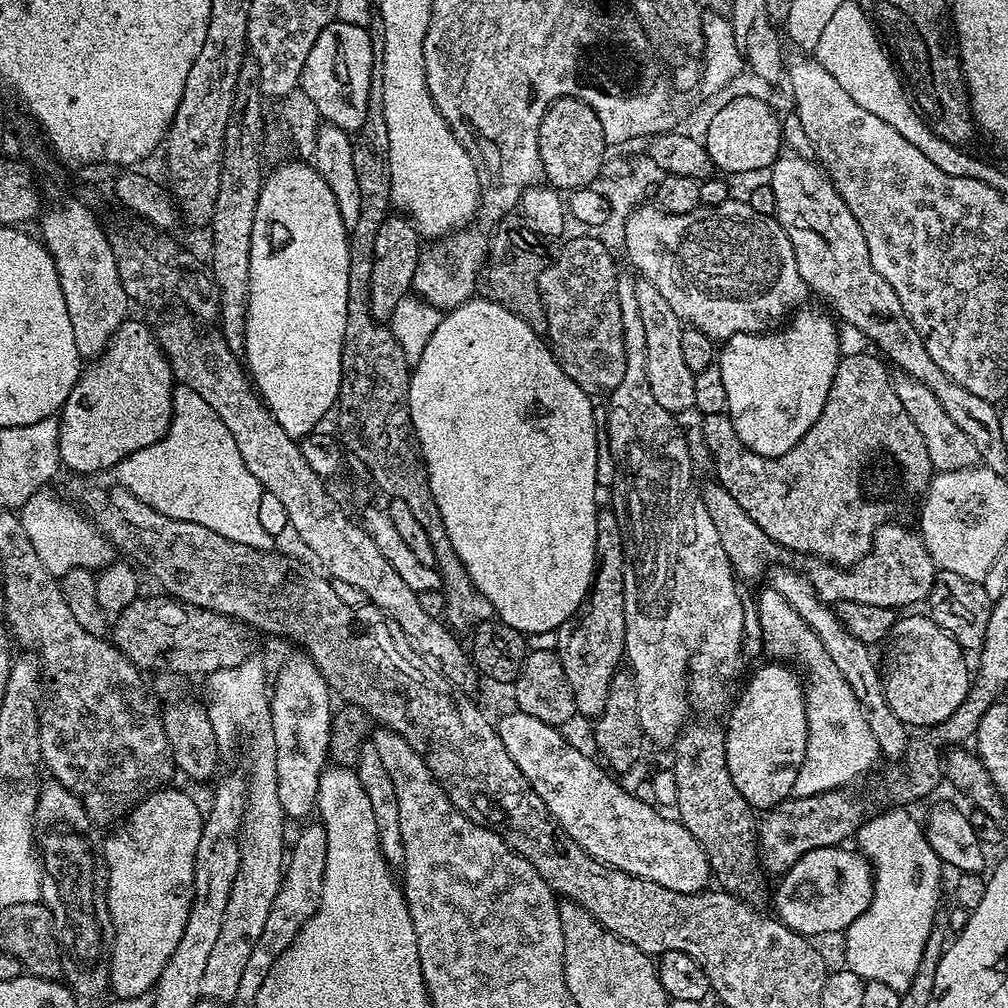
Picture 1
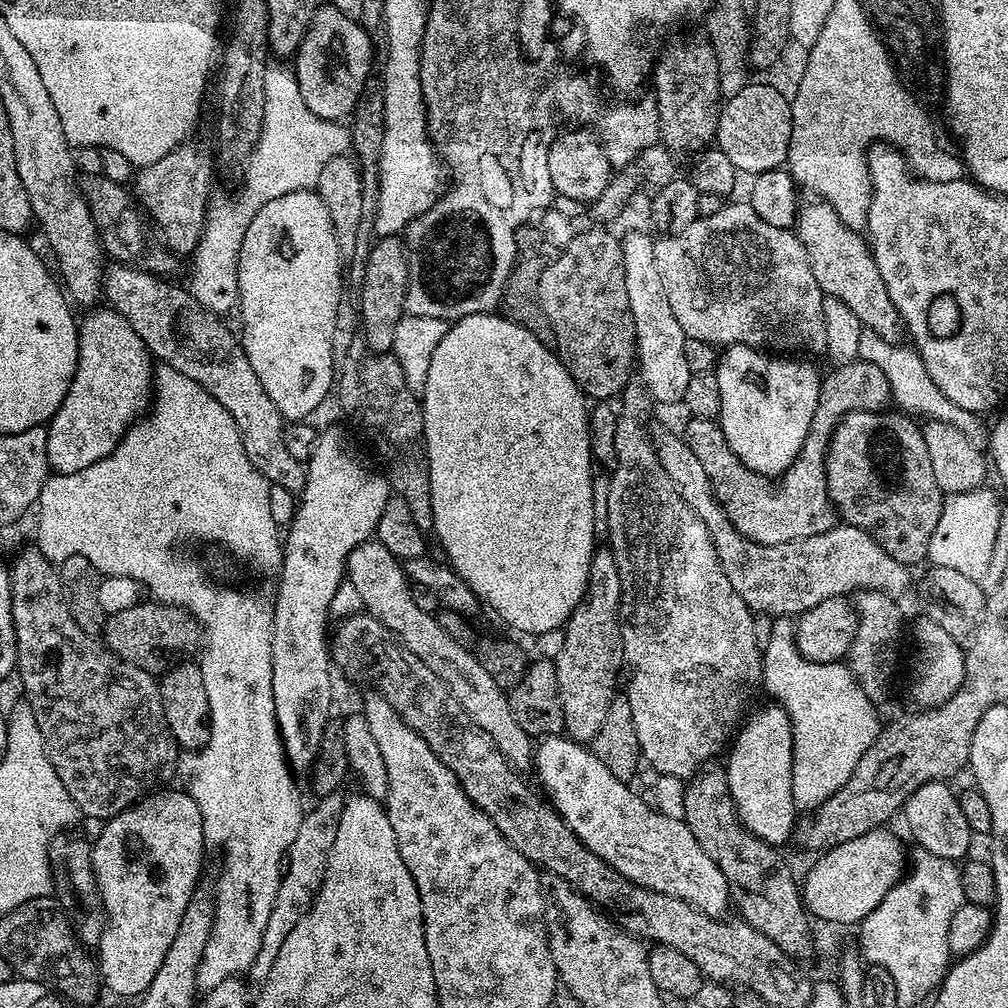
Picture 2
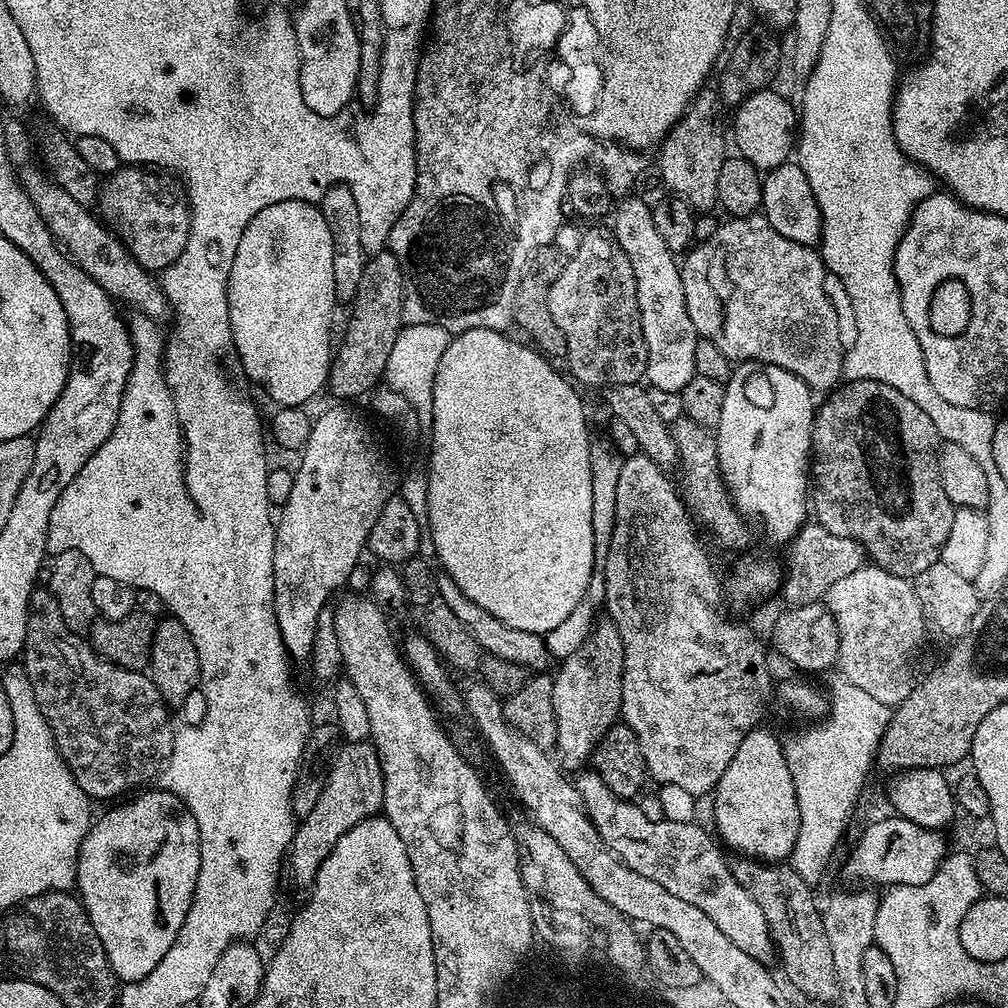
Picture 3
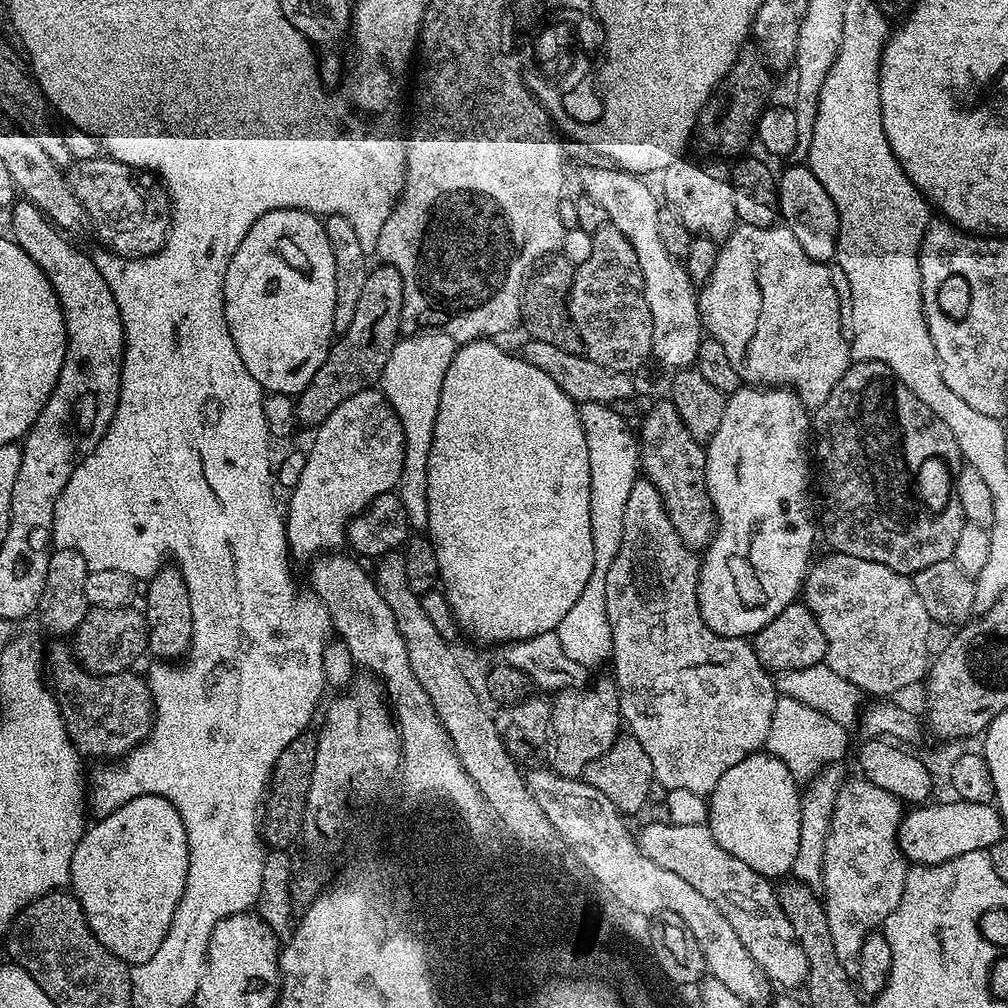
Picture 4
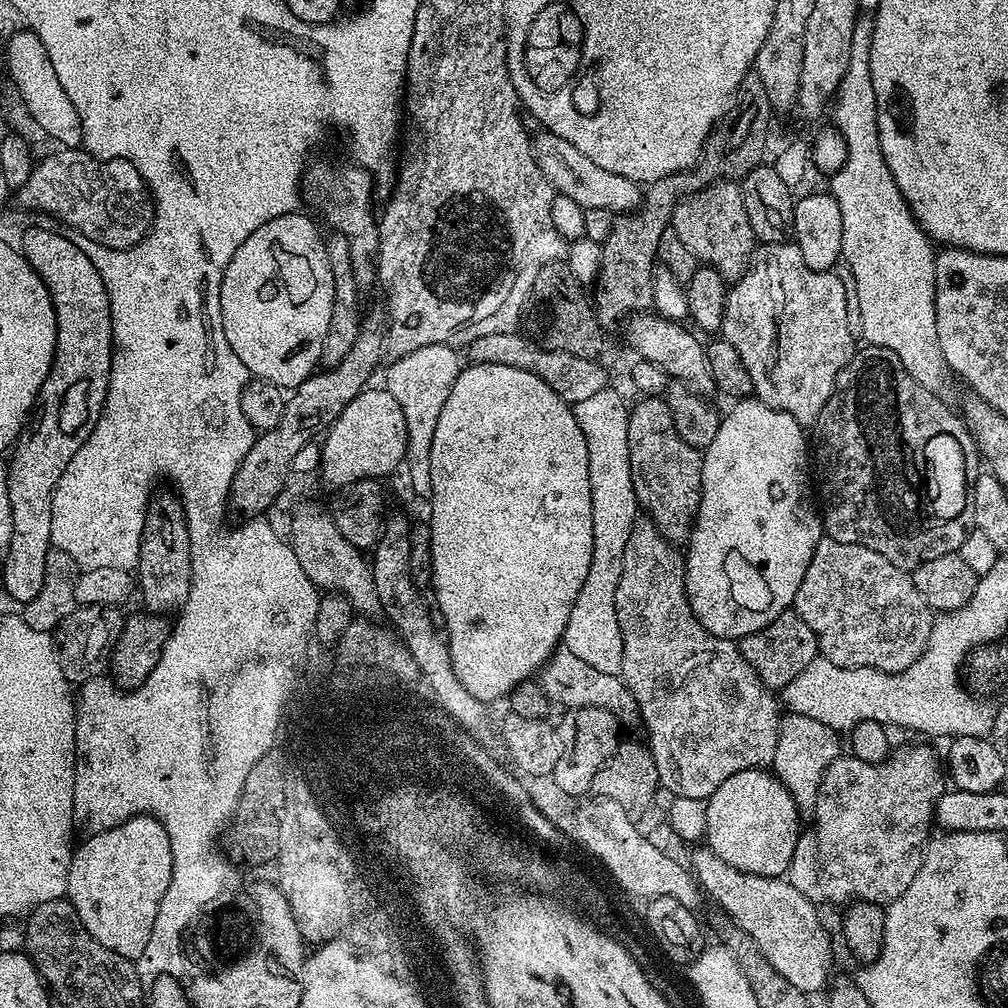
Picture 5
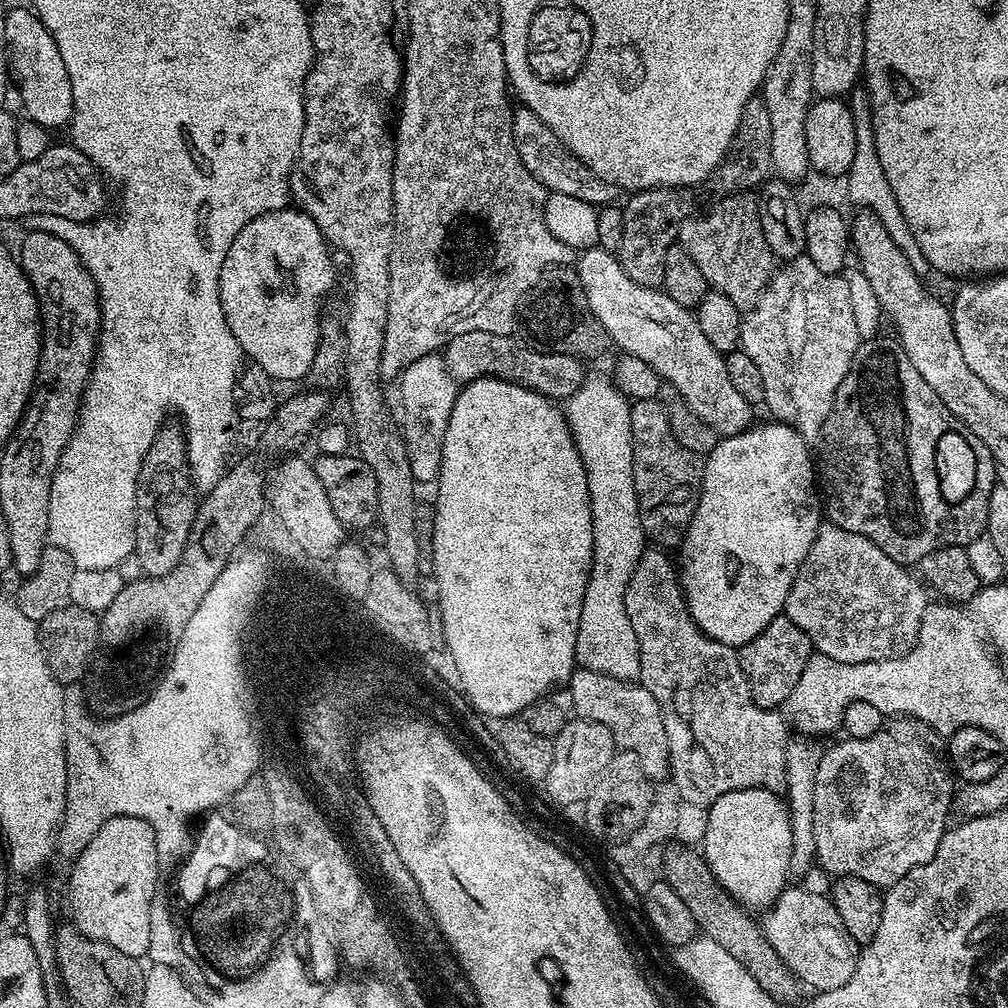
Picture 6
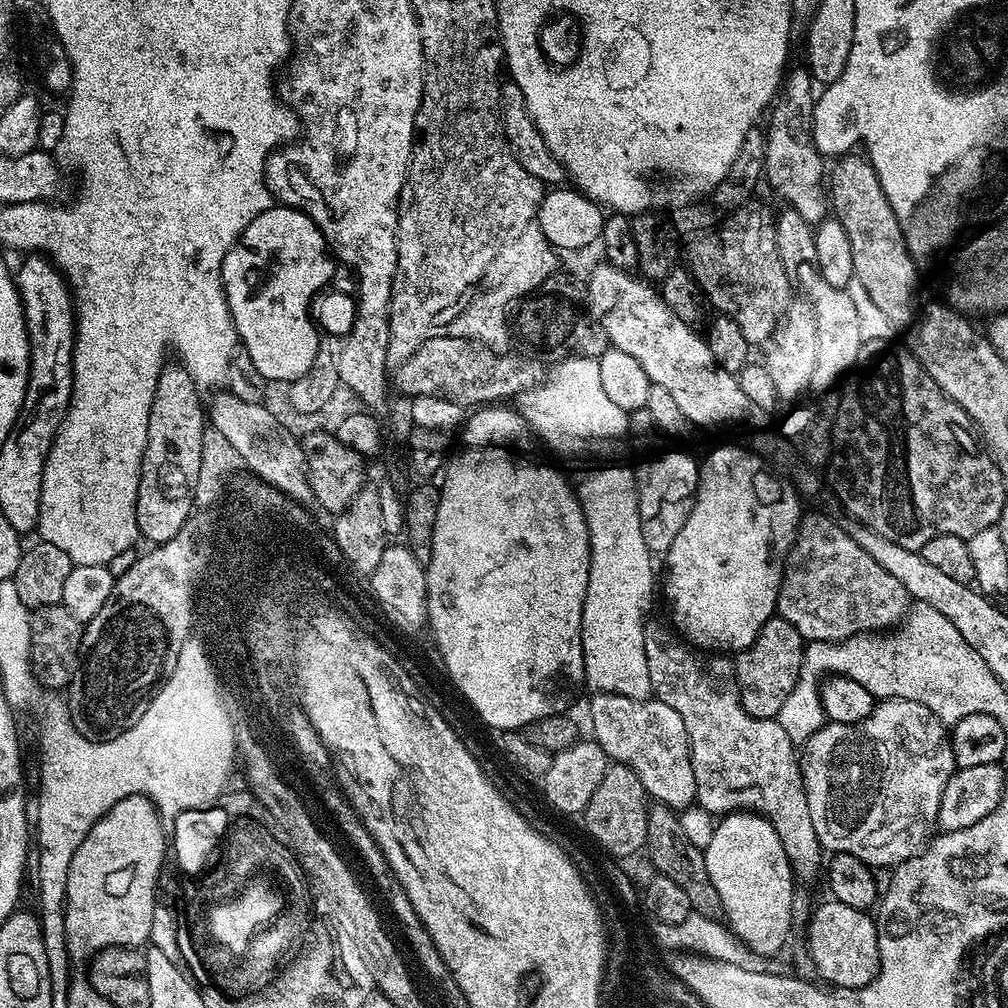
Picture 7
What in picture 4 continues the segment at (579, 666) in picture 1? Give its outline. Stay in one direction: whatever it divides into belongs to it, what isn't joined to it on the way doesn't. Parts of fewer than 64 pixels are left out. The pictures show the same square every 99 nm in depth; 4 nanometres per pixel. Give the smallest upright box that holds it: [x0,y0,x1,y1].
[550,679,621,777]

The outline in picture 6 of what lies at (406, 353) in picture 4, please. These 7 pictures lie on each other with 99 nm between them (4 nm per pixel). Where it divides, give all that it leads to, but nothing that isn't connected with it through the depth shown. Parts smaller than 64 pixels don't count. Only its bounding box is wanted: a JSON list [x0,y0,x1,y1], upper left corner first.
[399,354,458,485]

